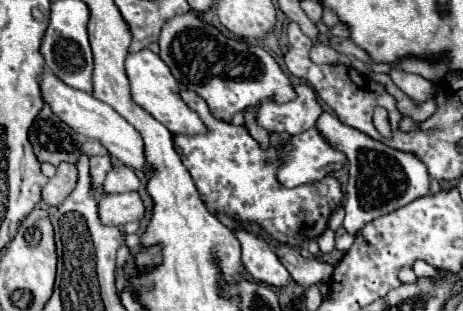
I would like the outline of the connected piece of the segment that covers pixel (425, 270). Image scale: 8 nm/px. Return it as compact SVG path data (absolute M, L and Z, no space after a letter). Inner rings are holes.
M417 261L417 263L415 263L413 271L415 271L415 275L417 275L417 277L431 277L431 279L439 277L439 271L437 271L435 267L431 267L431 265L427 265L427 263L421 263L421 261Z

